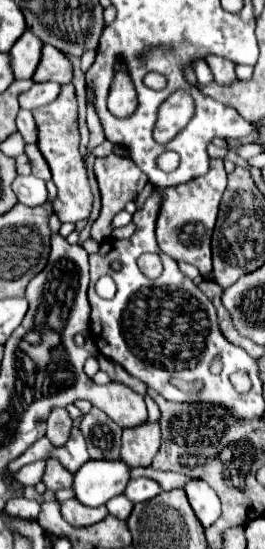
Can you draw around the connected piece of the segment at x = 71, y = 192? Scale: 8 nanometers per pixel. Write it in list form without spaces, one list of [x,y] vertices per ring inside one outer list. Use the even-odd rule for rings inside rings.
[[[64,84],[60,88],[60,94],[54,102],[48,106],[42,106],[38,110],[32,110],[36,124],[38,124],[38,148],[42,150],[50,170],[52,170],[52,180],[58,188],[58,196],[52,202],[54,204],[54,214],[60,218],[60,222],[78,222],[86,220],[92,208],[92,192],[88,186],[86,178],[86,168],[84,160],[78,152],[80,144],[80,134],[78,134],[78,122],[76,122],[76,96],[74,96],[74,86]]]

